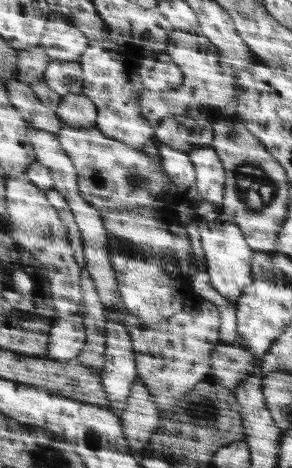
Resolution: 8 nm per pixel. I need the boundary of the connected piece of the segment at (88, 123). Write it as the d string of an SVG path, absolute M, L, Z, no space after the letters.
M86 93L64 96L57 112L61 113L63 121L67 121L71 126L75 125L83 129L98 127L97 117L100 109L93 98Z

